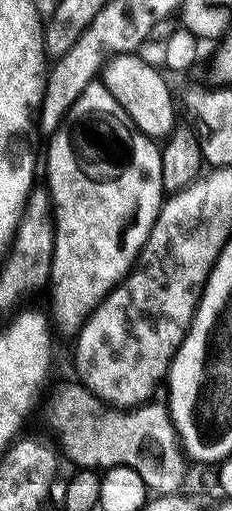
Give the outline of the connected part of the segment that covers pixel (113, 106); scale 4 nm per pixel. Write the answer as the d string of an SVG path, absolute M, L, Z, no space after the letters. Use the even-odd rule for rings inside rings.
M95 80L83 91L83 95L79 95L79 99L75 99L75 103L67 111L67 115L61 118L61 125L48 138L49 141L49 158L43 161L43 173L49 176L47 188L49 191L49 199L53 210L53 262L51 263L51 271L49 272L49 284L47 286L47 294L49 293L49 301L53 304L53 313L51 312L51 321L61 333L70 333L76 335L81 332L81 326L94 309L99 307L99 303L109 294L112 289L117 288L126 277L129 276L129 270L137 263L137 258L141 256L141 249L147 243L147 239L151 235L151 227L155 223L156 217L160 213L163 202L163 179L161 178L161 150L158 142L147 136L143 131L135 127L135 123L131 119L131 115L127 115L127 111L123 111L123 107L119 107L119 103L115 99L115 95L111 95L111 91L107 91L107 87L101 84L100 80Z

